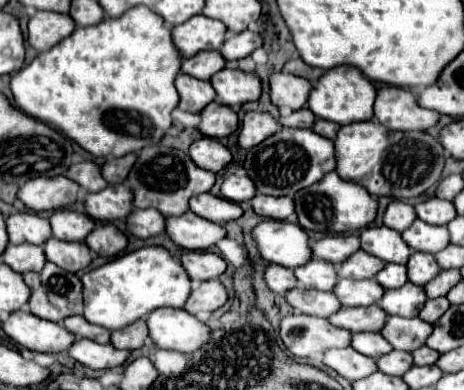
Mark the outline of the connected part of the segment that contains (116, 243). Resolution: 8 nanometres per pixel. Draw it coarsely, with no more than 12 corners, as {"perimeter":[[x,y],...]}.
{"perimeter":[[99,224],[87,246],[99,256],[119,256],[127,236],[113,224]]}

